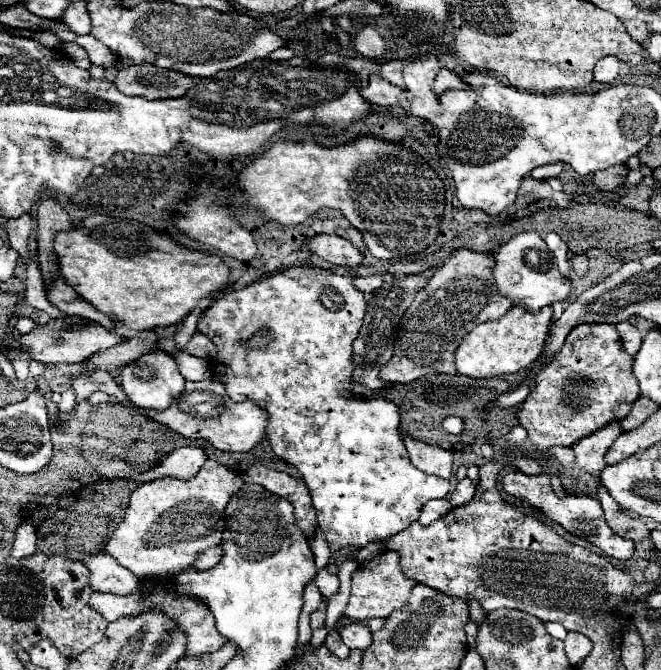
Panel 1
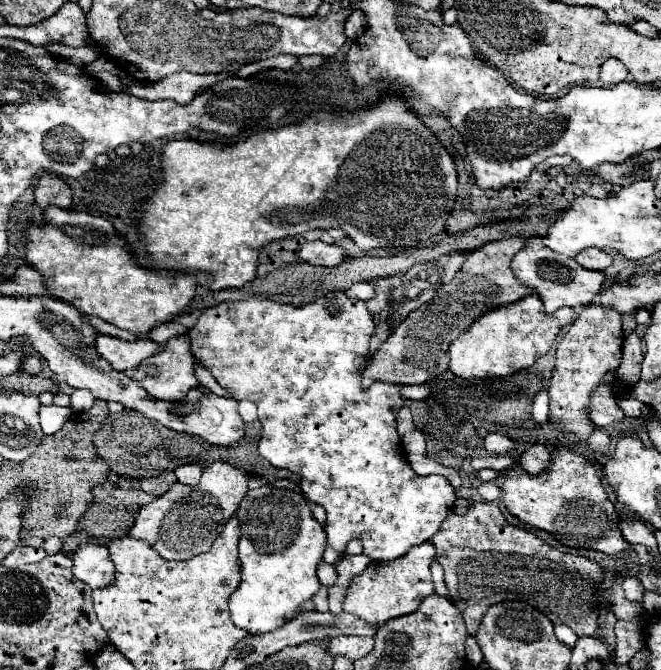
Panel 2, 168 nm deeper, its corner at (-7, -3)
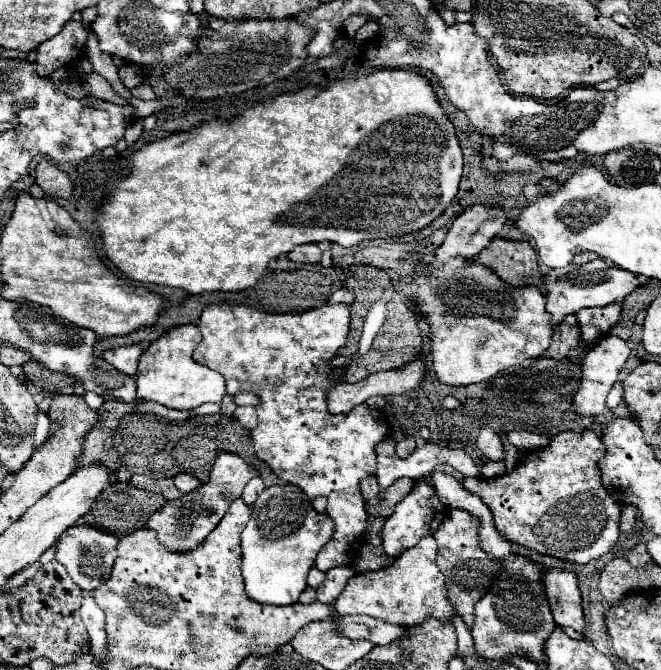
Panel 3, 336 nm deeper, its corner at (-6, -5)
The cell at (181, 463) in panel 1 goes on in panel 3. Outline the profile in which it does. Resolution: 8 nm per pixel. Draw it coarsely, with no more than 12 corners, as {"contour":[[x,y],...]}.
{"contour":[[191,473],[175,475],[175,487],[187,493],[199,485],[199,479]]}

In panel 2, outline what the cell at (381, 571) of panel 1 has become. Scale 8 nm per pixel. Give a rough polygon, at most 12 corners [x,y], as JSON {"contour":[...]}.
{"contour":[[416,545],[372,561],[342,609],[384,625],[434,593],[436,549]]}

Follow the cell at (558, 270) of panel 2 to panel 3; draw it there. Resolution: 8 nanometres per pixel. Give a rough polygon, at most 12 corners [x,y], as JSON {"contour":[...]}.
{"contour":[[603,259],[551,269],[547,311],[621,303],[639,281]]}

